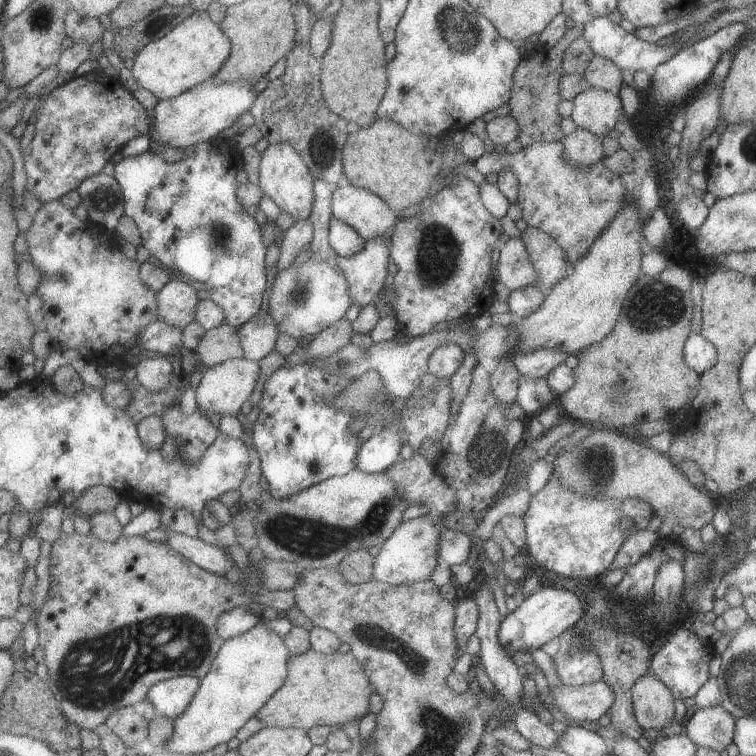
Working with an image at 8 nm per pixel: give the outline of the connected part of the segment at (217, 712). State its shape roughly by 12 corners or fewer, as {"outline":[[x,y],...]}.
{"outline":[[267,626],[228,639],[165,749],[237,737],[288,680]]}

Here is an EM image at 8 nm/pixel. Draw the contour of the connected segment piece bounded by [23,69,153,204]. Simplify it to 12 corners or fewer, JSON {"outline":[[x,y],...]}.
{"outline":[[98,69],[53,90],[23,154],[42,204],[153,132]]}

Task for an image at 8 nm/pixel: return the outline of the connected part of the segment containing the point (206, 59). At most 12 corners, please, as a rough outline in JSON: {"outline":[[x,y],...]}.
{"outline":[[197,11],[145,46],[131,71],[171,99],[214,78],[232,41]]}

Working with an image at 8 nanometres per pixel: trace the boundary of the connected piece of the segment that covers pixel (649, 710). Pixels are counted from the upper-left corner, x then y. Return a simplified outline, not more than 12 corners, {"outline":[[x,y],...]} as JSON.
{"outline":[[650,672],[630,689],[644,730],[674,723],[673,696]]}

